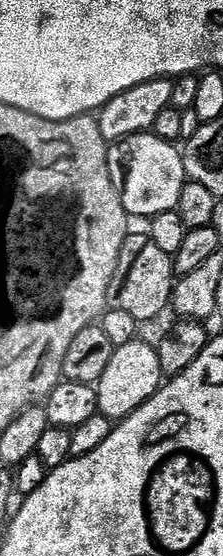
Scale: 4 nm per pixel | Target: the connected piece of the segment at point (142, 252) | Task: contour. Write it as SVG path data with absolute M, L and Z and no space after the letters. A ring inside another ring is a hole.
M129 235L121 247L113 277L108 285L107 304L133 315L140 323L147 323L163 312L168 312L171 292L175 290L177 276L173 257L154 245L150 236Z

